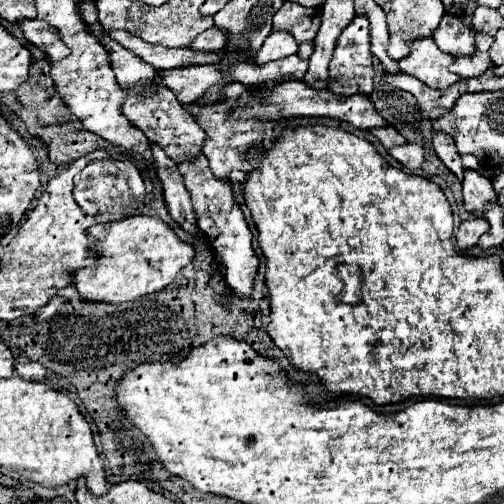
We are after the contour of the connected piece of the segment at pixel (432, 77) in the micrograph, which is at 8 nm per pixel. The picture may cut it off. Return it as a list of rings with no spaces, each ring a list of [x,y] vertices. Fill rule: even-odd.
[[[432,37],[416,39],[410,43],[410,55],[400,59],[400,69],[432,89],[448,89],[450,85],[460,81],[460,75],[450,73],[448,65],[452,63],[452,55],[440,51]]]

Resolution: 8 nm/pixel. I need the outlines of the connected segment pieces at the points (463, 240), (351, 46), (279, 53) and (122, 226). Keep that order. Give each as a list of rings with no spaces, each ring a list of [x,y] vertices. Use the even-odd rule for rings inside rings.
[[[470,219],[470,221],[462,221],[460,227],[458,227],[458,233],[456,233],[456,241],[458,241],[458,247],[460,249],[468,249],[472,245],[478,243],[480,235],[488,231],[488,221],[486,219]]]
[[[356,15],[350,25],[346,25],[336,39],[336,49],[330,61],[330,77],[328,89],[338,95],[354,95],[354,93],[372,93],[372,79],[374,79],[374,63],[370,51],[370,21],[366,15]]]
[[[272,31],[260,51],[256,53],[254,61],[260,61],[260,63],[268,63],[268,61],[274,61],[274,59],[280,59],[280,57],[288,57],[292,53],[298,51],[298,43],[292,39],[292,35],[288,31]]]
[[[132,215],[116,223],[98,223],[88,229],[88,235],[92,237],[92,249],[96,251],[96,263],[92,267],[84,267],[76,271],[74,285],[82,299],[86,301],[106,301],[106,303],[124,303],[134,301],[142,295],[154,293],[164,289],[174,281],[178,271],[194,261],[194,247],[190,243],[184,243],[176,237],[176,233],[160,219],[160,217],[148,217],[148,215]]]

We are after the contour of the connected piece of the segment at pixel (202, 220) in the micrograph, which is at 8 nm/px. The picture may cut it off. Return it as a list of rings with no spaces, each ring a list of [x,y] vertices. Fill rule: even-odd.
[[[200,153],[196,159],[178,163],[178,169],[184,177],[184,185],[190,193],[192,207],[196,213],[196,225],[202,233],[210,237],[212,249],[216,251],[222,267],[224,267],[224,281],[236,295],[250,295],[252,283],[258,269],[258,257],[252,249],[252,231],[244,219],[242,209],[234,203],[232,189],[228,181],[222,181],[212,175],[208,167],[208,159]]]

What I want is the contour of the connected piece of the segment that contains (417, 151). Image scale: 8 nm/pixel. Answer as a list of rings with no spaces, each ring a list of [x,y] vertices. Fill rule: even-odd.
[[[400,145],[400,147],[392,147],[390,155],[394,159],[398,159],[404,167],[408,169],[418,169],[424,163],[424,149],[420,145]]]

